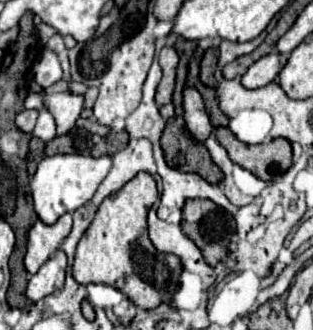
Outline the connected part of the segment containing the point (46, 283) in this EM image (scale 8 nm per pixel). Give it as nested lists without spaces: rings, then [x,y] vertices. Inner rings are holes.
[[[57,249],[55,255],[29,279],[27,297],[31,301],[39,301],[61,289],[65,283],[65,267],[67,267],[67,257],[61,249]]]

